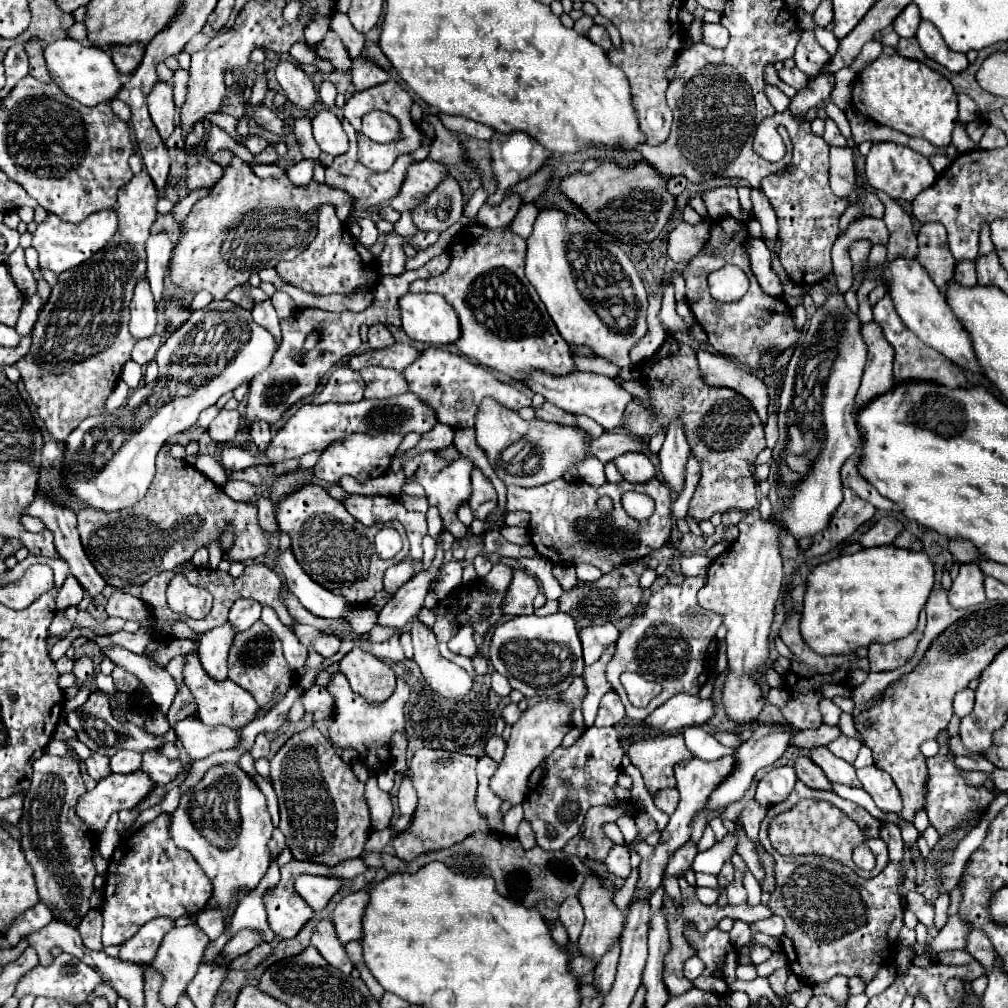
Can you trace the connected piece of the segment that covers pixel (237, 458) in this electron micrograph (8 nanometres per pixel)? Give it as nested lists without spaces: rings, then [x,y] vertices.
[[[228,446],[222,450],[222,462],[224,462],[224,468],[228,470],[244,470],[248,466],[256,466],[258,458],[244,448]]]

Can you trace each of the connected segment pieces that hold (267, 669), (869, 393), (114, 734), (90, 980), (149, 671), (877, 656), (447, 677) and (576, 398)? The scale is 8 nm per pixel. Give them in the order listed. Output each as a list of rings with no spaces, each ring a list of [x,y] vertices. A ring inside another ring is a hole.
[[[254,622],[248,630],[240,632],[234,636],[234,642],[230,646],[230,656],[228,656],[228,678],[240,688],[248,690],[260,706],[272,706],[274,700],[280,702],[284,694],[296,684],[296,674],[290,670],[284,654],[282,654],[282,642],[278,636],[262,622]],[[274,692],[280,692],[274,698]]]
[[[876,322],[864,324],[860,328],[860,334],[868,348],[868,362],[856,396],[854,416],[868,400],[874,400],[876,396],[882,396],[884,392],[888,392],[888,388],[892,388],[892,362],[894,362],[894,350],[884,340],[884,334]]]
[[[92,692],[88,702],[82,708],[78,708],[76,712],[66,716],[66,722],[76,730],[78,740],[82,744],[86,744],[92,752],[100,752],[108,758],[112,758],[118,750],[124,750],[124,748],[126,750],[136,750],[136,752],[146,752],[146,750],[156,750],[166,742],[176,742],[176,732],[172,732],[172,730],[168,730],[164,736],[154,736],[154,734],[142,732],[132,722],[120,724],[118,720],[114,720],[114,716],[110,712],[110,706],[108,706],[108,694],[104,694],[104,692]]]
[[[60,954],[58,958],[54,958],[52,966],[36,966],[34,970],[30,970],[26,976],[22,976],[22,980],[18,982],[16,994],[18,998],[24,998],[26,994],[32,996],[46,996],[46,998],[56,998],[56,1000],[66,1000],[72,1006],[82,1006],[88,1004],[88,996],[94,992],[96,986],[100,986],[104,980],[98,976],[98,972],[90,966],[86,966],[84,962],[80,962],[74,956],[68,954]]]
[[[120,646],[108,648],[104,652],[104,656],[108,656],[116,666],[122,666],[128,672],[136,674],[138,680],[150,690],[152,700],[156,702],[158,710],[162,714],[168,714],[178,688],[176,688],[176,682],[168,674],[166,668],[160,668],[158,664],[154,664],[152,660],[148,660],[144,654],[138,656],[138,654],[132,654],[130,650],[120,648]]]
[[[922,612],[916,630],[912,634],[908,634],[906,638],[900,638],[896,642],[888,642],[888,644],[870,644],[868,646],[868,660],[870,660],[872,672],[900,668],[914,654],[920,638],[922,638],[924,624],[926,624],[926,614]]]
[[[414,622],[410,632],[414,642],[414,662],[426,684],[444,698],[466,696],[472,690],[472,678],[464,668],[440,656],[434,632],[422,622]]]
[[[534,372],[532,378],[524,384],[532,392],[542,394],[548,402],[556,404],[558,408],[570,412],[570,414],[584,414],[592,420],[596,420],[602,428],[606,430],[616,430],[624,428],[624,412],[626,406],[634,400],[632,394],[628,394],[620,382],[600,376],[600,374],[590,374],[590,372],[574,372],[570,376],[544,376],[544,372]]]

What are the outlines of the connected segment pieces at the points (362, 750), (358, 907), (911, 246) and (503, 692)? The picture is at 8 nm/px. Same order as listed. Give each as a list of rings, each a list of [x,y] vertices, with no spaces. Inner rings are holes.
[[[342,672],[332,674],[332,682],[328,686],[328,692],[336,700],[336,714],[330,724],[330,738],[340,748],[354,748],[360,754],[360,760],[366,764],[366,768],[374,774],[388,768],[392,764],[390,756],[390,740],[392,734],[398,730],[404,730],[404,704],[408,700],[410,688],[402,676],[396,678],[396,689],[394,694],[384,704],[370,706],[362,696],[352,692],[348,686],[348,680]]]
[[[368,890],[354,892],[354,894],[342,898],[342,902],[338,902],[338,906],[332,914],[332,922],[336,926],[336,934],[342,944],[360,940],[362,916],[364,916],[366,906],[368,906]]]
[[[876,192],[876,196],[886,206],[884,222],[886,222],[888,230],[890,230],[888,260],[896,260],[898,256],[918,258],[918,244],[916,244],[916,234],[912,230],[912,218],[888,194]]]
[[[498,672],[492,674],[492,690],[498,694],[498,696],[508,696],[512,692],[512,686],[508,684],[508,680],[504,676],[500,676]]]

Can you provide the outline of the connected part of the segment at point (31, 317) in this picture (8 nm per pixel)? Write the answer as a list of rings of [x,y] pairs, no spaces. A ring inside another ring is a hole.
[[[32,294],[32,296],[26,296],[24,300],[24,308],[20,312],[20,318],[18,318],[18,324],[14,326],[16,332],[20,334],[20,338],[28,336],[32,332],[32,326],[38,318],[38,312],[40,312],[40,306],[44,304],[44,300],[40,300],[40,294]]]

